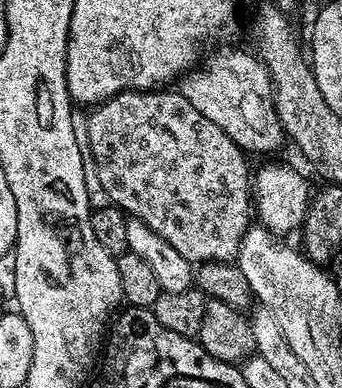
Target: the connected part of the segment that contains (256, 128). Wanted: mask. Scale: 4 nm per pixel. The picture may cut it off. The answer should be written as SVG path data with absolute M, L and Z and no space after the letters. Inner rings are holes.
M216 52L206 57L201 68L193 67L179 81L178 91L245 153L276 152L286 144L286 137L272 100L272 81L264 65L248 52Z

